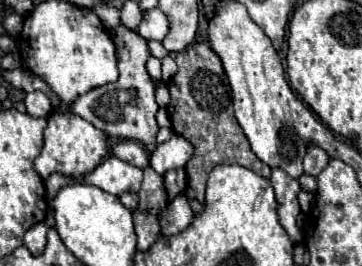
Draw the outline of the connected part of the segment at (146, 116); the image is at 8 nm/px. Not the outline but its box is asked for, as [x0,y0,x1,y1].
[70,27,158,153]

